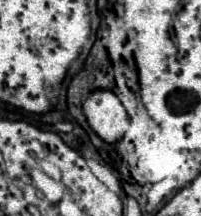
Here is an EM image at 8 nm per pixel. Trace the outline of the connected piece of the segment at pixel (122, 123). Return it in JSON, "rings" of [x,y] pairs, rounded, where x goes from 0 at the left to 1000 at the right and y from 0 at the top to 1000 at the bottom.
{"rings":[[[473,417],[443,454],[423,454],[413,519],[443,556],[443,583],[532,667],[592,657],[642,593],[642,537],[622,491],[542,417]]]}

